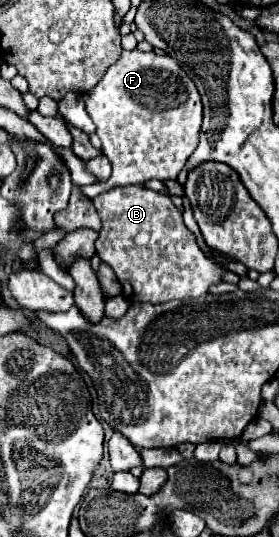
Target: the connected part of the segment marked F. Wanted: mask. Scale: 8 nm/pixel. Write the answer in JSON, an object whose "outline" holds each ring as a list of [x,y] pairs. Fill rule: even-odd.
{"outline":[[[122,50],[120,58],[106,70],[100,82],[84,94],[86,110],[96,124],[96,134],[102,142],[102,154],[108,156],[112,164],[112,176],[104,184],[94,184],[92,190],[82,190],[84,196],[98,196],[102,190],[116,186],[138,184],[142,186],[150,178],[176,180],[178,172],[186,166],[188,156],[198,146],[200,126],[202,126],[202,100],[190,80],[190,76],[176,64],[168,54],[142,52],[142,50]]]}

